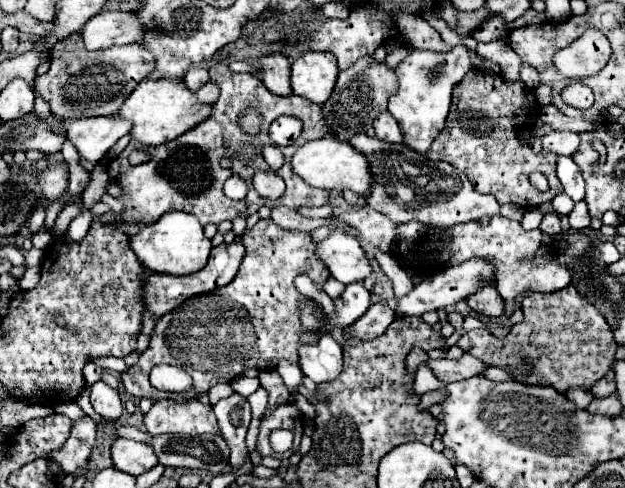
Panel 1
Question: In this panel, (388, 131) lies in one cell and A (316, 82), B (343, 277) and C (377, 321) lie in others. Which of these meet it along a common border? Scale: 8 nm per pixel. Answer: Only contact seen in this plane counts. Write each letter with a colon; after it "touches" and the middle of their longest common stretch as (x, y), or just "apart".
A: apart
B: apart
C: apart

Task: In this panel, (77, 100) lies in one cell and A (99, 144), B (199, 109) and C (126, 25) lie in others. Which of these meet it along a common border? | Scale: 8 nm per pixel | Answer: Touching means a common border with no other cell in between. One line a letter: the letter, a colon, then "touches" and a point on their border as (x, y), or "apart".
A: touches (90, 117)
B: touches (130, 91)
C: touches (103, 48)

